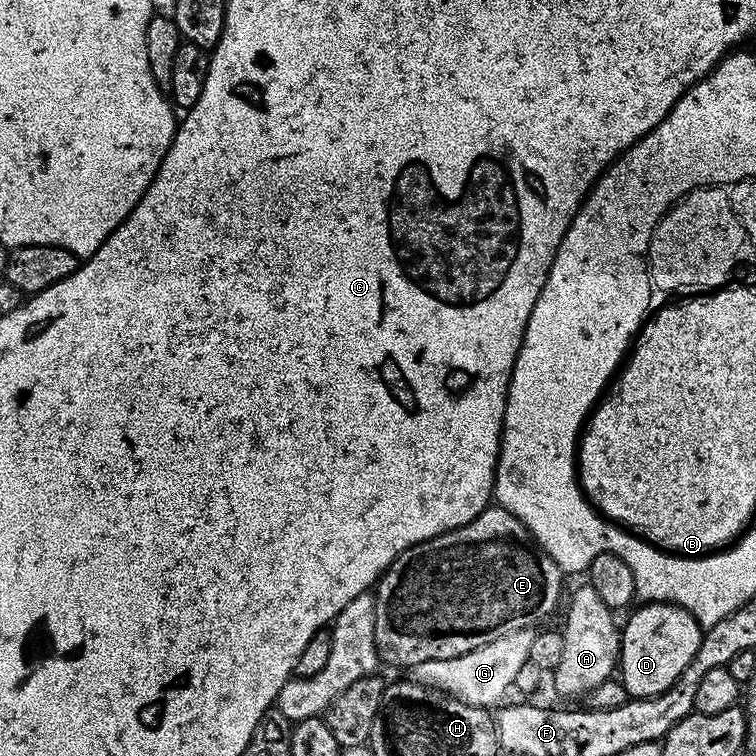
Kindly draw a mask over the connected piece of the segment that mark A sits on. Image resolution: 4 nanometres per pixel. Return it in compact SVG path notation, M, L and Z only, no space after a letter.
M584 582L568 600L568 613L564 616L565 645L562 660L551 673L552 684L564 696L580 696L592 693L597 686L606 682L617 671L620 658L620 628L613 609L598 598L598 590Z

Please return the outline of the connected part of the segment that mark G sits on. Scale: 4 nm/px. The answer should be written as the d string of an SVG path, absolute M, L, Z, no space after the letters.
M530 628L514 630L510 634L502 634L502 638L494 638L494 642L486 642L486 646L478 650L470 650L470 654L416 664L410 669L410 676L411 679L439 688L462 702L491 709L505 699L503 696L508 691L513 691L518 670L529 660L530 646L535 636L536 632Z

